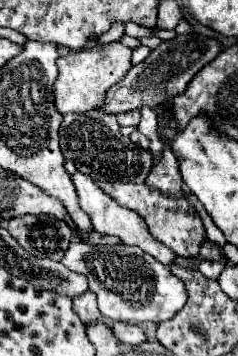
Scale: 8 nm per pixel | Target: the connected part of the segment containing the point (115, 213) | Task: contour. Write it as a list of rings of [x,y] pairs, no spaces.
[[[74,172],[74,174],[72,174],[72,182],[74,182],[76,194],[78,194],[78,204],[80,204],[80,208],[90,216],[90,220],[92,220],[96,232],[118,236],[124,244],[142,248],[144,252],[152,254],[158,262],[162,262],[162,264],[172,264],[172,260],[176,258],[176,254],[174,254],[168,246],[158,244],[158,242],[150,236],[150,232],[148,232],[148,228],[146,228],[146,222],[144,222],[136,212],[132,212],[132,210],[128,210],[128,208],[116,204],[112,198],[108,198],[108,194],[104,194],[104,192],[94,184],[94,180],[92,180],[90,176],[86,176],[86,174],[82,174],[82,172]]]

